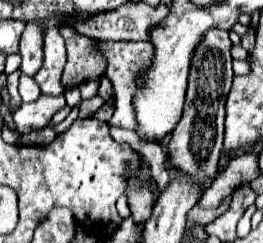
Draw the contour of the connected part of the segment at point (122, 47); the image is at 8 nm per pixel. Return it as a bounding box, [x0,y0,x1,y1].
[97,41,153,129]

